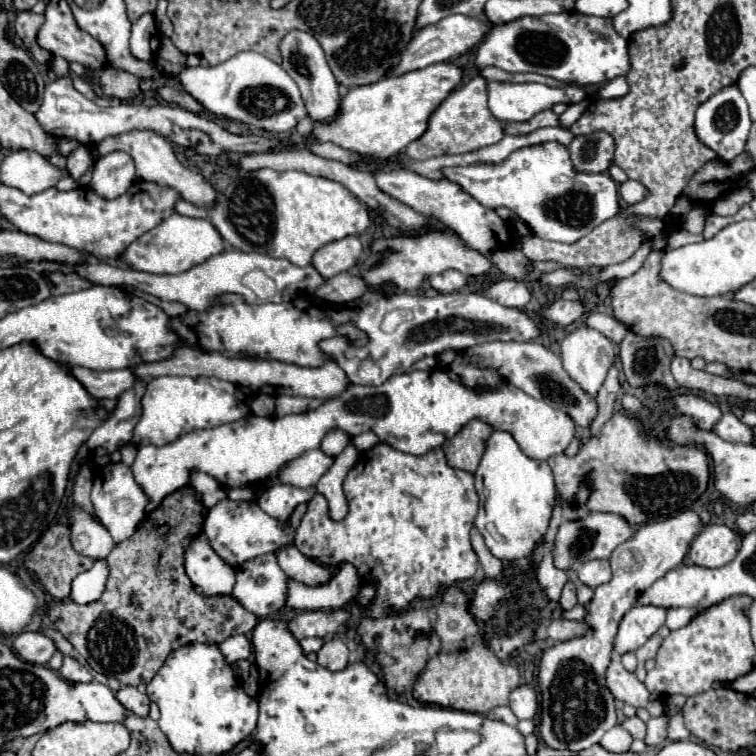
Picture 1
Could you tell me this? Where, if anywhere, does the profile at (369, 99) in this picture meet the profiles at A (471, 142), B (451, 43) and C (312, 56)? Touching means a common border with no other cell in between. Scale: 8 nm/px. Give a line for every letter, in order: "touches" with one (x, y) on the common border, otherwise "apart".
A: touches (429, 118)
B: touches (421, 68)
C: touches (337, 113)

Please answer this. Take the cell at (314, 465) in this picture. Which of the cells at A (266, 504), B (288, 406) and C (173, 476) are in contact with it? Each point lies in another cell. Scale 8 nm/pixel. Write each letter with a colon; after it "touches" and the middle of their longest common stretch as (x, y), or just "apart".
A: touches (292, 484)
B: apart
C: touches (292, 460)

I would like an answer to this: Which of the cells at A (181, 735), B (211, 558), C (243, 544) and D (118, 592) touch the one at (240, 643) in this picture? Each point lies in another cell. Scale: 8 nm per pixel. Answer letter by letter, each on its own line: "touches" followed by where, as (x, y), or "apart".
A: touches (223, 654)
B: apart
C: apart
D: touches (232, 636)

